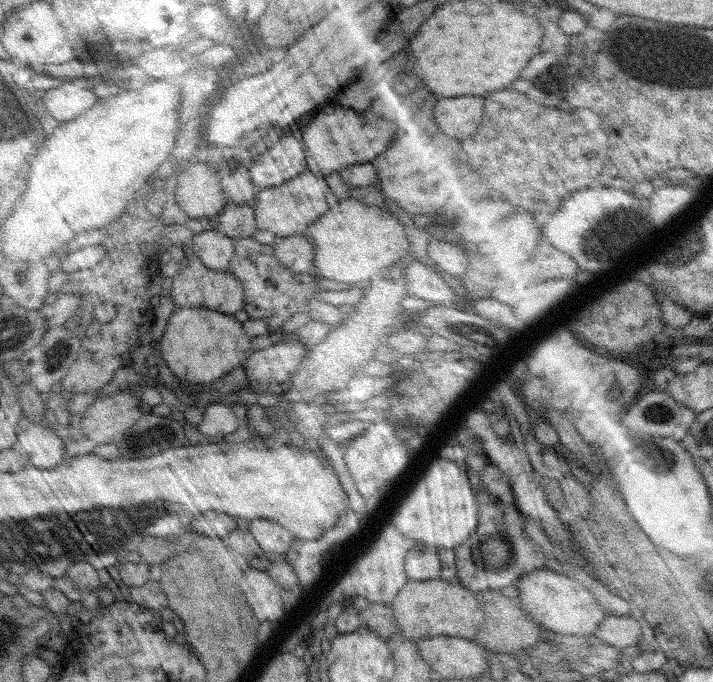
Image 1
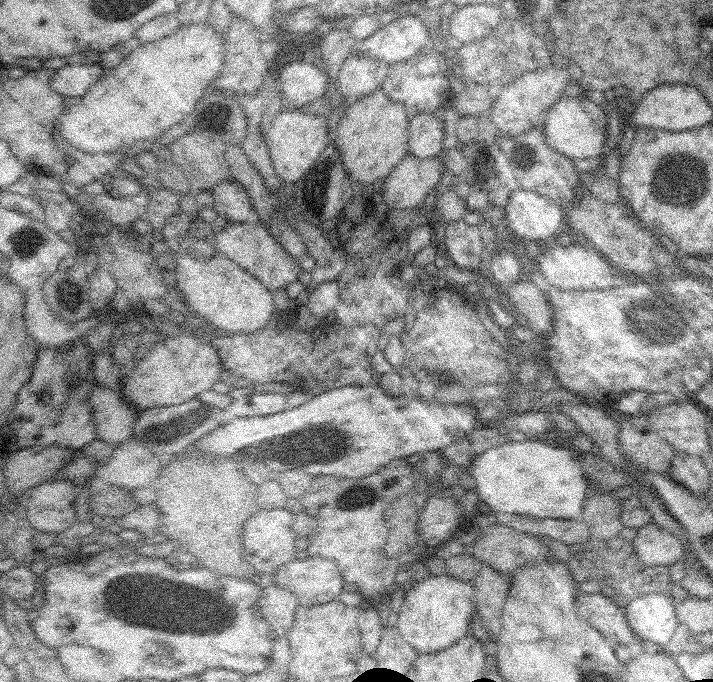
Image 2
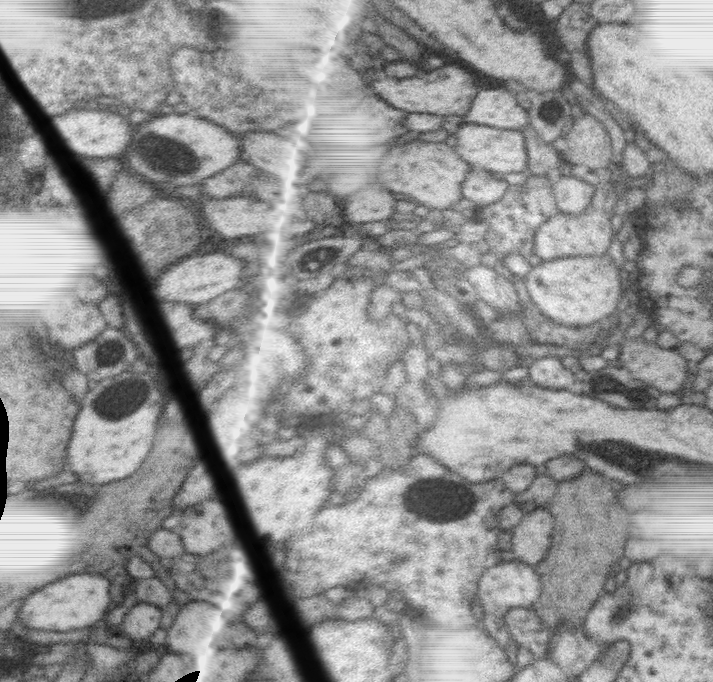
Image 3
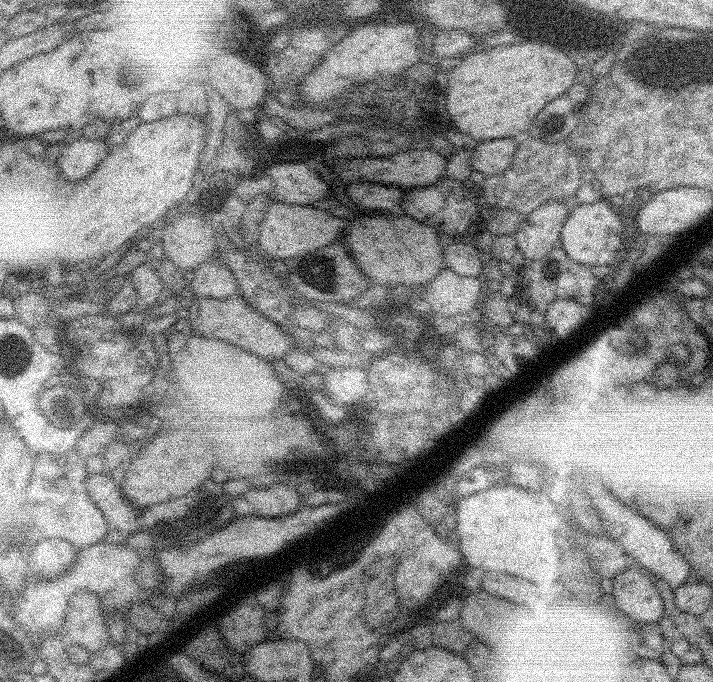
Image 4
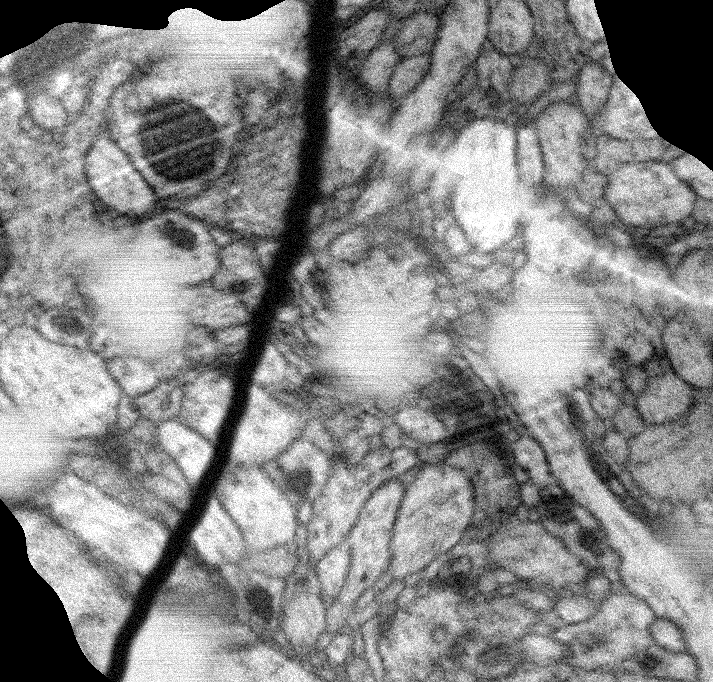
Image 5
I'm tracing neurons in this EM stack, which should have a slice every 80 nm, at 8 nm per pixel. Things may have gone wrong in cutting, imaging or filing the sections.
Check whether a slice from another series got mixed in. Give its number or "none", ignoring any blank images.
none

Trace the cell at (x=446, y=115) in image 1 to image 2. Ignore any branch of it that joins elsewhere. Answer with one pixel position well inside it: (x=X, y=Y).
(x=473, y=23)

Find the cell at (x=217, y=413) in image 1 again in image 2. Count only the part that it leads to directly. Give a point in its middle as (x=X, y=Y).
(x=262, y=403)

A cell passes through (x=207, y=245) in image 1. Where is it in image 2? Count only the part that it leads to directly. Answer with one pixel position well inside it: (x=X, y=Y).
(x=233, y=202)

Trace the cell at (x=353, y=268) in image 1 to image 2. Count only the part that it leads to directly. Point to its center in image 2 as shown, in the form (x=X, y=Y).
(x=373, y=140)

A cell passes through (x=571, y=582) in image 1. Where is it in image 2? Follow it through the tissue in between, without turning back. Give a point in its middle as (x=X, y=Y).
(x=658, y=548)

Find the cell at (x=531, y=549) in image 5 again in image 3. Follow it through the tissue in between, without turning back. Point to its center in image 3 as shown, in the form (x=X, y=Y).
(x=660, y=369)

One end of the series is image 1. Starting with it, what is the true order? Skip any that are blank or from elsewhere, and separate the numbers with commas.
1, 3, 5, 4, 2

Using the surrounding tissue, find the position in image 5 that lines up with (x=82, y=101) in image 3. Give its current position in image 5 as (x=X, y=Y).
(x=83, y=187)

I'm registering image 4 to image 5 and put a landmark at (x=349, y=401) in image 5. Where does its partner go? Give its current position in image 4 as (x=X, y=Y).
(x=390, y=345)

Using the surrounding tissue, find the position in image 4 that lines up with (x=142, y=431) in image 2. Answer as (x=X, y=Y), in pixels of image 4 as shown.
(x=154, y=527)

